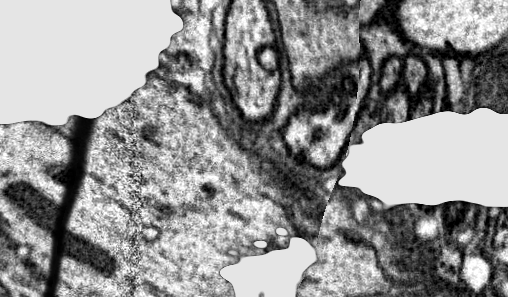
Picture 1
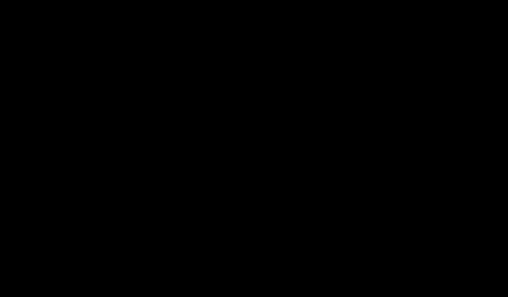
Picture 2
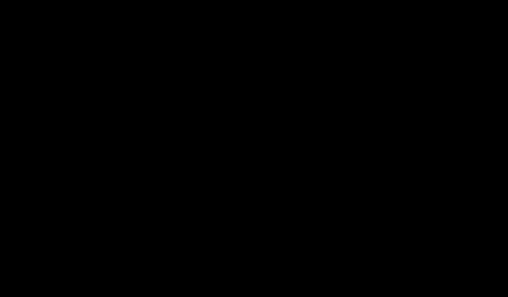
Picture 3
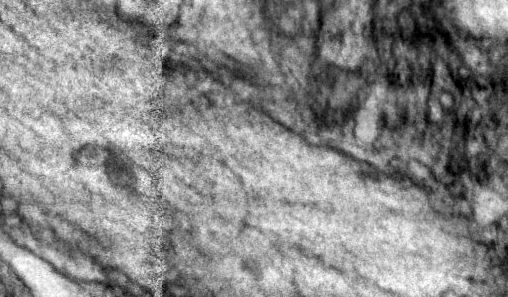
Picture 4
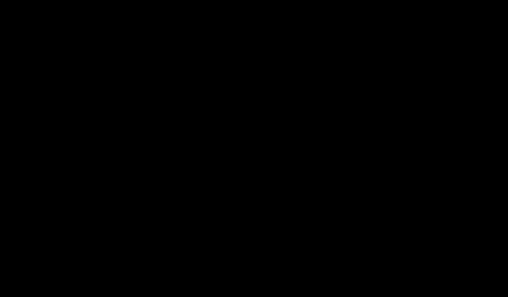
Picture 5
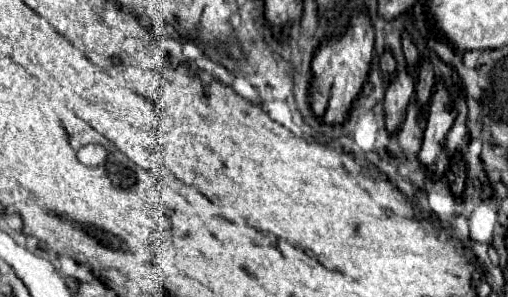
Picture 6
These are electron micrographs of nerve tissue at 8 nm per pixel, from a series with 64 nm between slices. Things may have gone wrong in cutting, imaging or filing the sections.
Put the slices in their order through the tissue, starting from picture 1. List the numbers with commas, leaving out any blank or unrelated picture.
1, 6, 4

